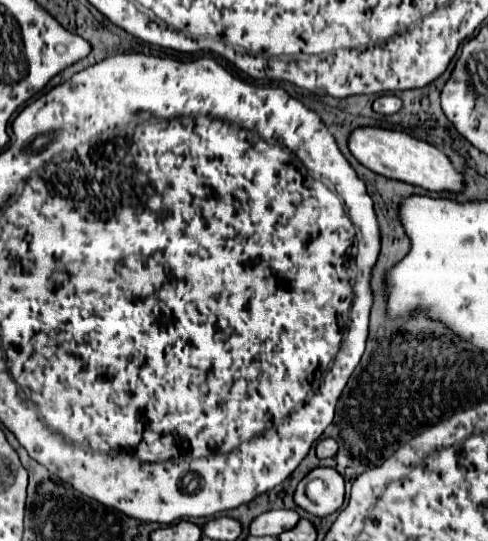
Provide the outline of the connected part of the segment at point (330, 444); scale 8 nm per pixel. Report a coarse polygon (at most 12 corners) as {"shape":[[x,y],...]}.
{"shape":[[322,439],[316,445],[320,459],[334,457],[338,443],[334,439]]}

